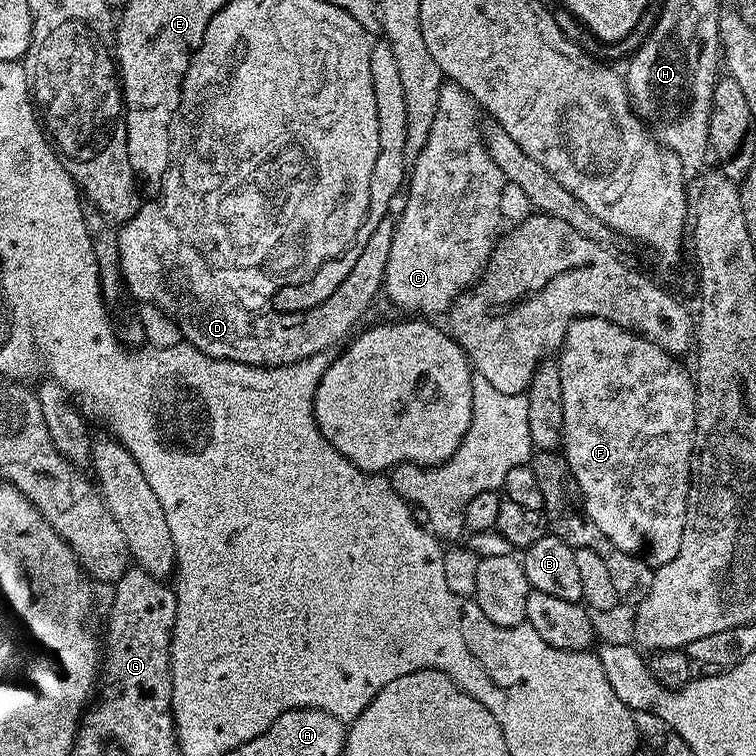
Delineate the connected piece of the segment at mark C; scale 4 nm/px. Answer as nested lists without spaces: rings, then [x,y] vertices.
[[[445,82],[440,87],[438,94],[438,114],[434,114],[434,126],[430,126],[430,134],[426,138],[426,142],[420,147],[420,151],[415,153],[414,159],[410,164],[410,177],[407,181],[406,196],[408,192],[408,202],[404,206],[404,213],[398,216],[396,220],[396,229],[394,230],[394,238],[390,242],[390,258],[386,262],[386,274],[384,275],[383,295],[389,296],[394,303],[400,308],[405,308],[405,313],[419,314],[424,318],[440,318],[440,316],[449,311],[466,292],[469,291],[483,277],[486,269],[489,267],[488,259],[492,256],[492,247],[496,244],[496,235],[500,232],[500,224],[502,225],[502,217],[499,212],[501,205],[501,193],[505,184],[505,178],[502,170],[498,170],[494,158],[490,158],[490,150],[484,144],[485,133],[480,132],[480,116],[481,109],[476,103],[476,99],[469,92],[462,90],[462,86]]]

